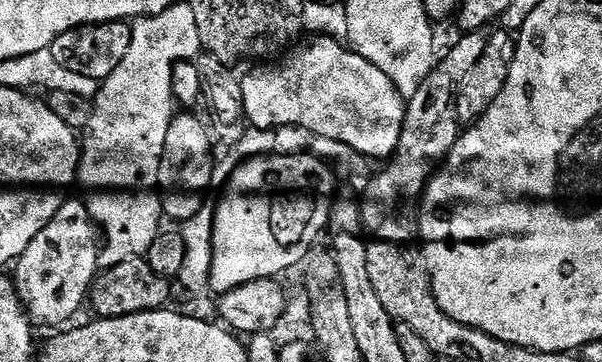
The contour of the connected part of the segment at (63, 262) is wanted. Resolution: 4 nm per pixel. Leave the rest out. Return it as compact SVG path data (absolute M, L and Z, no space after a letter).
M67 199L62 202L60 211L50 220L48 227L37 230L37 233L26 241L26 250L16 262L16 275L35 318L43 317L44 320L58 325L61 321L68 320L82 304L87 304L90 286L100 273L100 229L96 221L95 225L90 218L90 209L84 202Z

